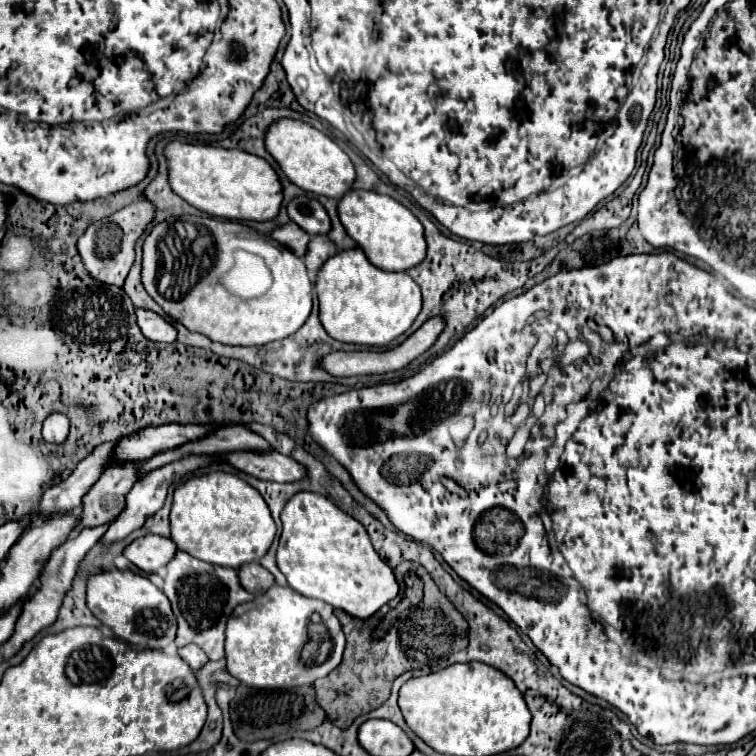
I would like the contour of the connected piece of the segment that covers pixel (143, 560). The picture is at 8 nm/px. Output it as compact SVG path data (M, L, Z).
M148 534L144 538L134 540L126 550L124 556L138 566L140 570L152 574L156 570L160 570L162 566L166 566L174 554L176 554L176 544L170 538L164 536L156 536L156 534Z

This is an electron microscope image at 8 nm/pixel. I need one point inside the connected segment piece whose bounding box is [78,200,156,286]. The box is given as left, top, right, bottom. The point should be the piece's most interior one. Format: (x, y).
(107, 247)

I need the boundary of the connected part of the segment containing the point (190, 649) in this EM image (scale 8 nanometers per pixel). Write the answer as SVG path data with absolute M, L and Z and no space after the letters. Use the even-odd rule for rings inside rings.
M188 644L188 646L180 648L178 654L180 654L182 660L186 660L186 662L190 664L192 670L198 670L198 668L202 668L202 666L208 662L208 656L206 656L204 650L202 650L200 646L196 646L196 644Z

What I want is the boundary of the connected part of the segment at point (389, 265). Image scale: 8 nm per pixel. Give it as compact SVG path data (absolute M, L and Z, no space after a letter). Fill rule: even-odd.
M352 190L348 196L344 196L344 200L338 202L338 214L348 236L356 240L368 260L378 268L386 272L404 272L426 258L428 246L424 238L424 226L406 206L390 196L370 190Z

